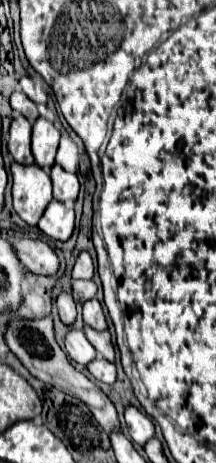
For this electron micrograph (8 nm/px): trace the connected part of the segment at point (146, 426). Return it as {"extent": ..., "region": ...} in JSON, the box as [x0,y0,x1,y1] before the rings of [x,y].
{"extent":[124,406,154,446],"region":[[[128,406],[124,416],[126,416],[126,426],[128,426],[128,432],[130,432],[130,438],[138,446],[144,446],[148,440],[154,438],[154,424],[152,424],[152,420],[146,414],[142,414],[138,408]]]}

